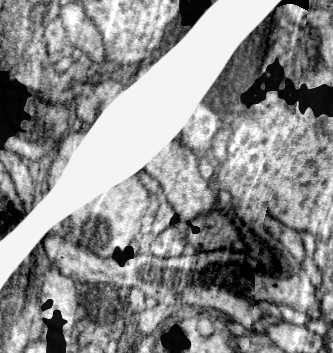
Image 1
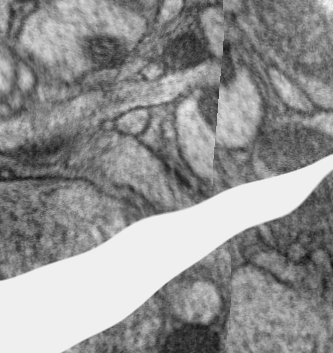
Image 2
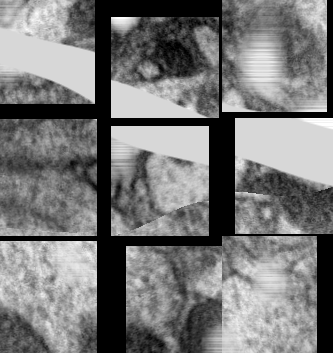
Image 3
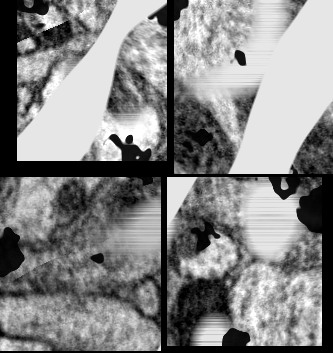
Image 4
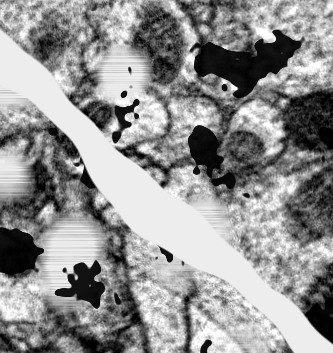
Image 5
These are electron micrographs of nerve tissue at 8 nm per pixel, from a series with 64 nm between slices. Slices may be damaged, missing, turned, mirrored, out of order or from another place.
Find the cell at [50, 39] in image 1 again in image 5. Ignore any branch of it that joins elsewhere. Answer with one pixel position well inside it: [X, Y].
[200, 11]

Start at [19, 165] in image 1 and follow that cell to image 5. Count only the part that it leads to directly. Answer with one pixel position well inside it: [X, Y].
[94, 57]

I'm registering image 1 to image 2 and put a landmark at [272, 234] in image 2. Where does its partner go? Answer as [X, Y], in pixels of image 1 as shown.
[85, 83]

